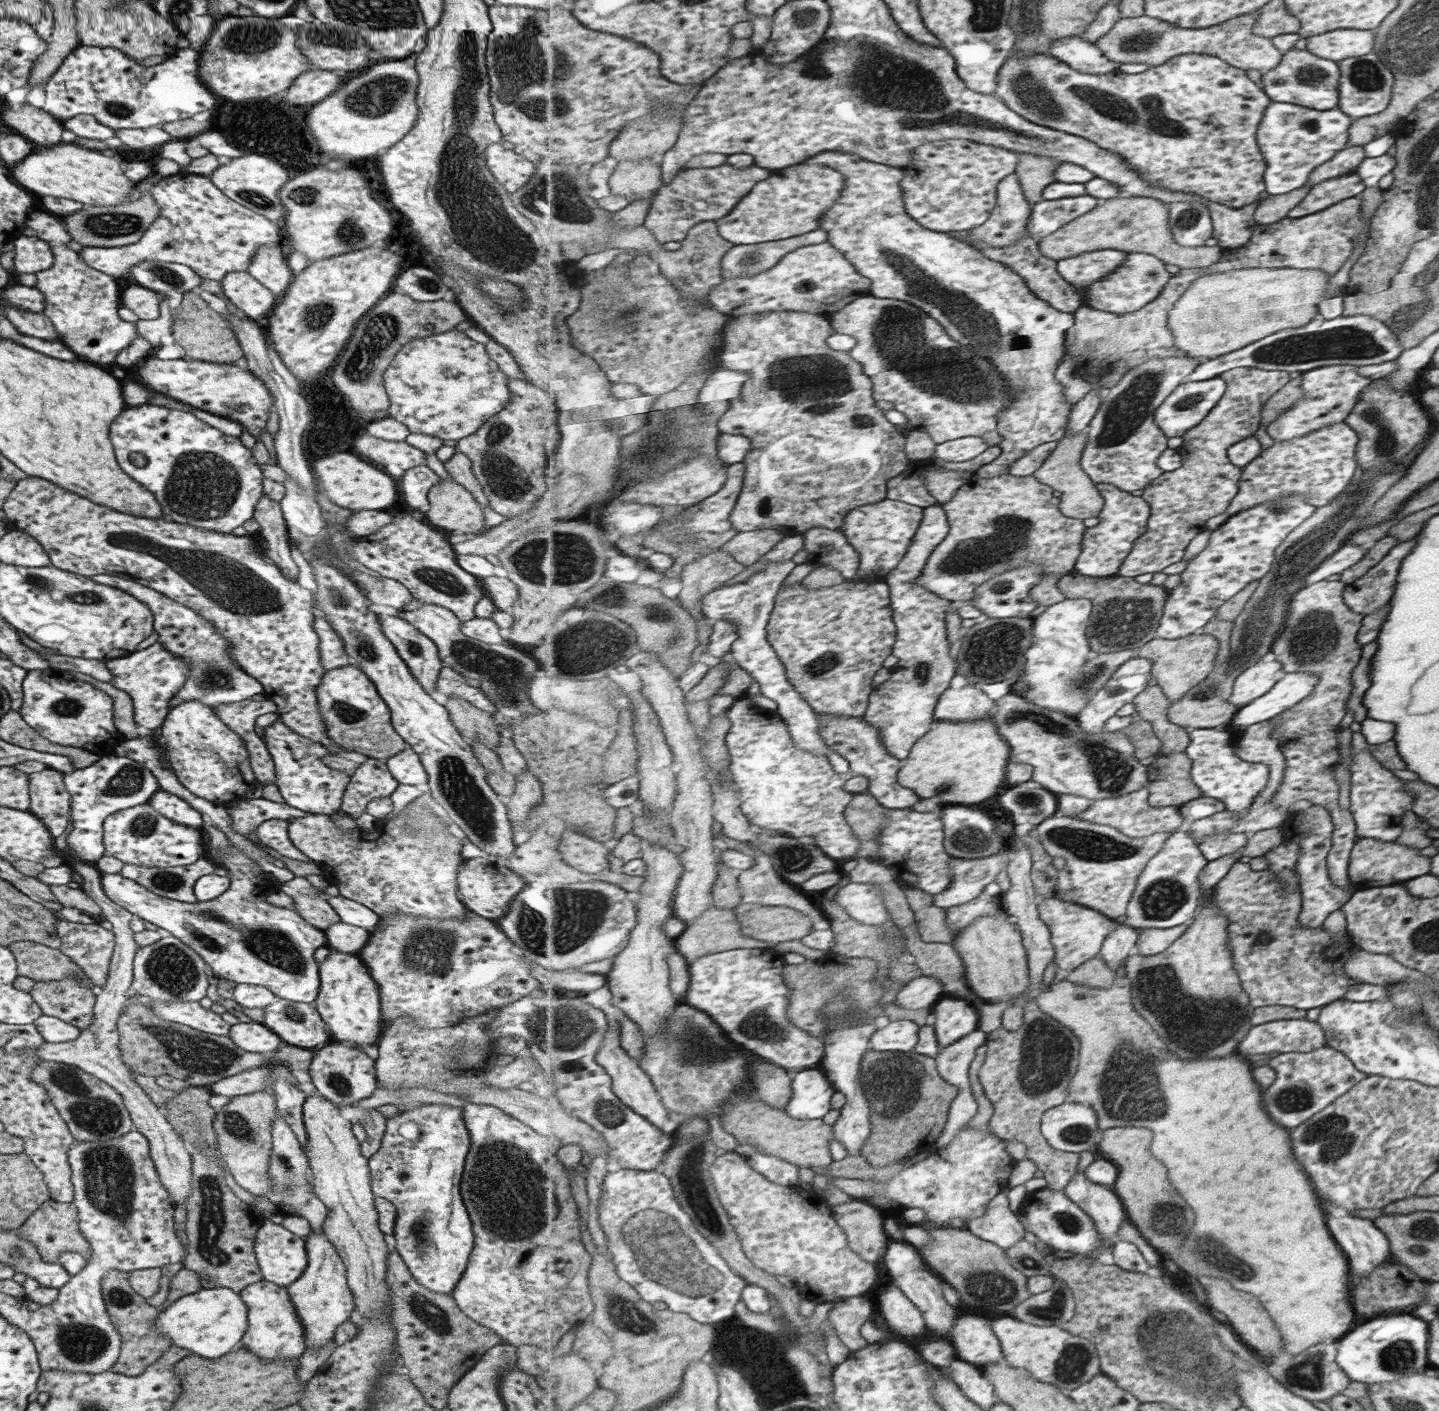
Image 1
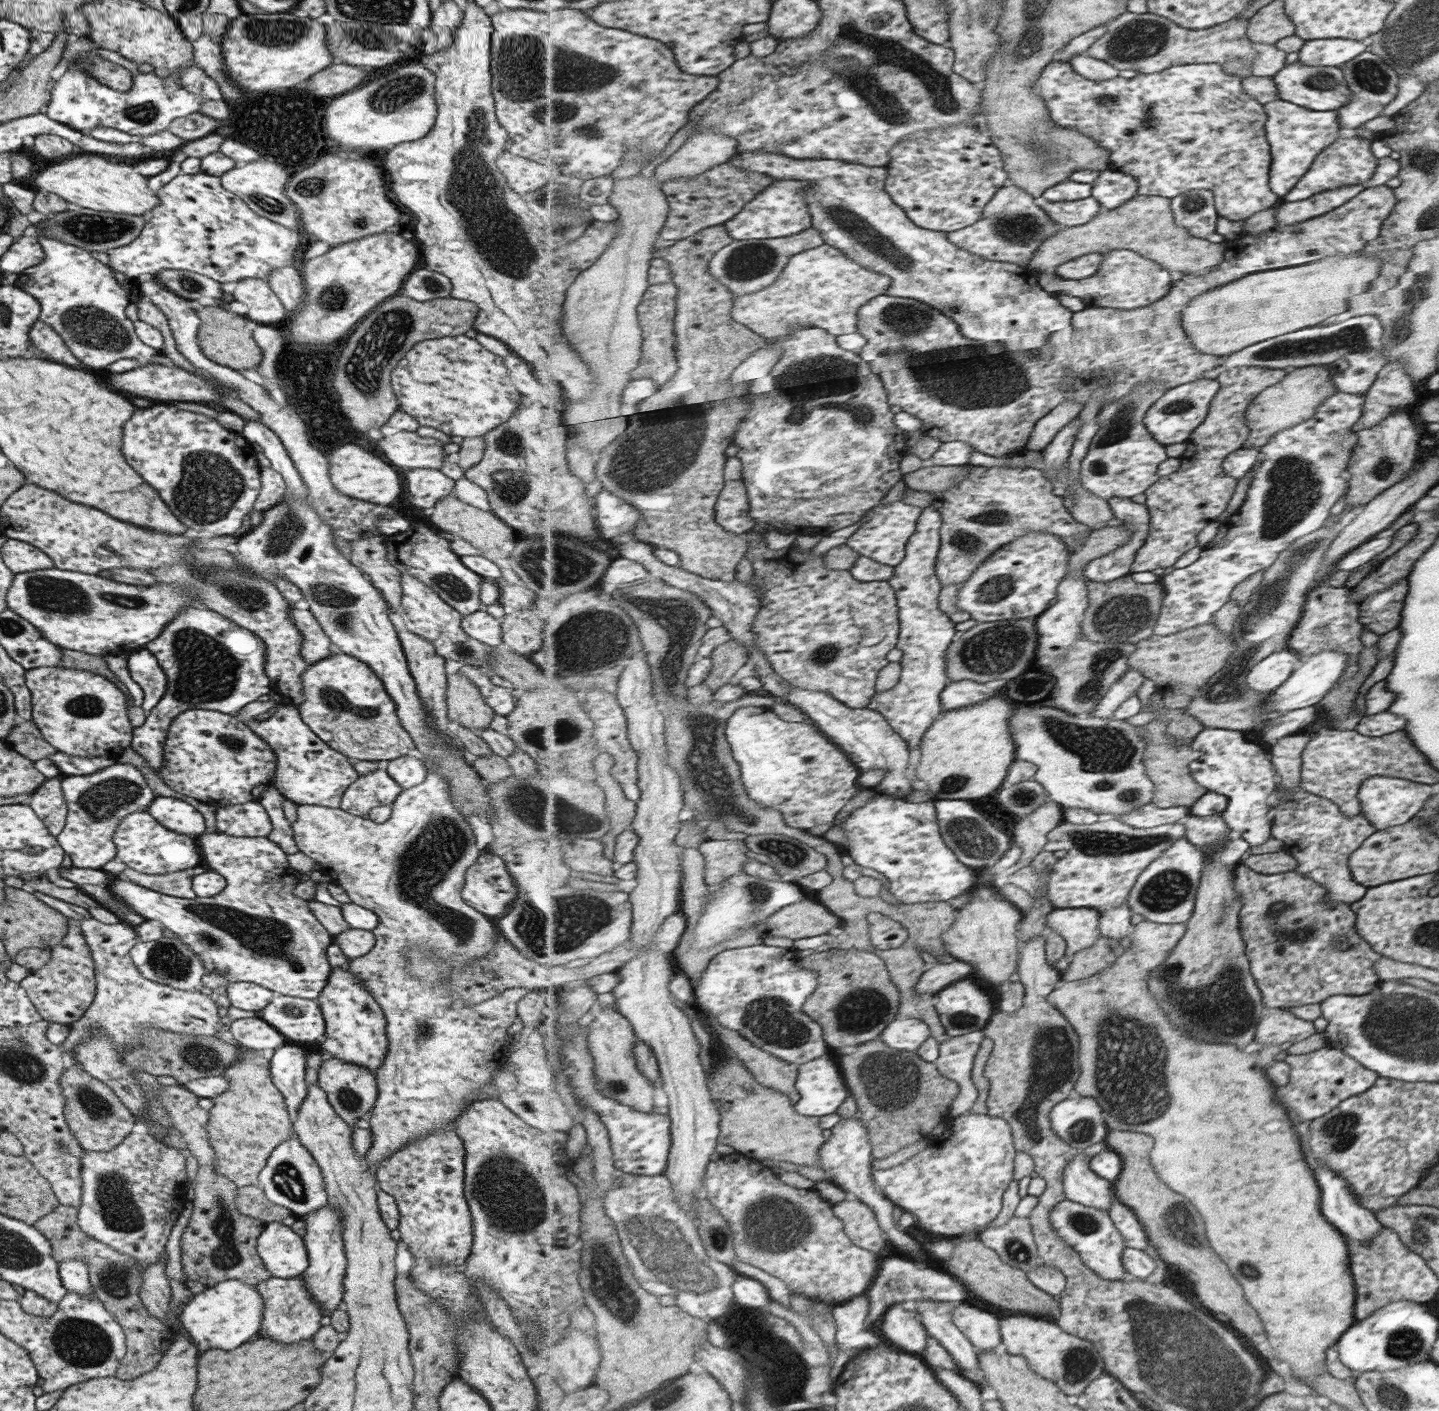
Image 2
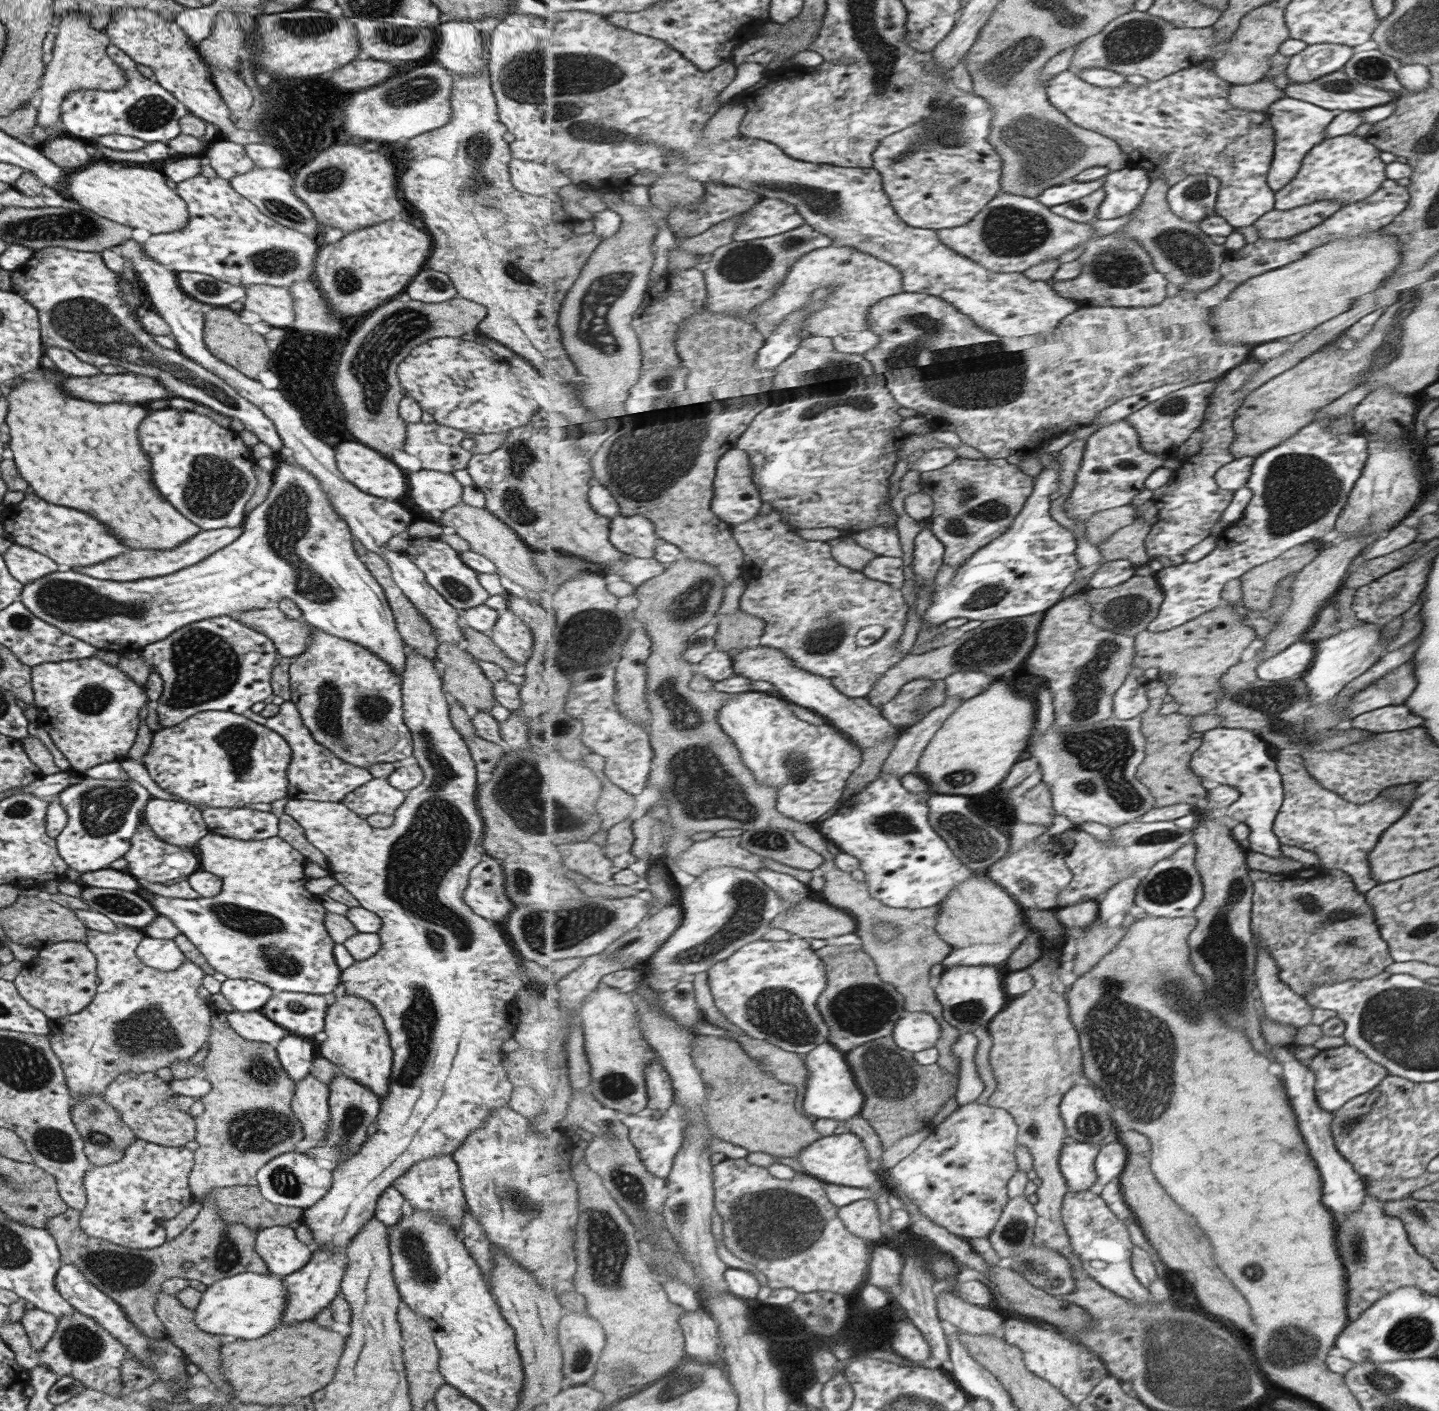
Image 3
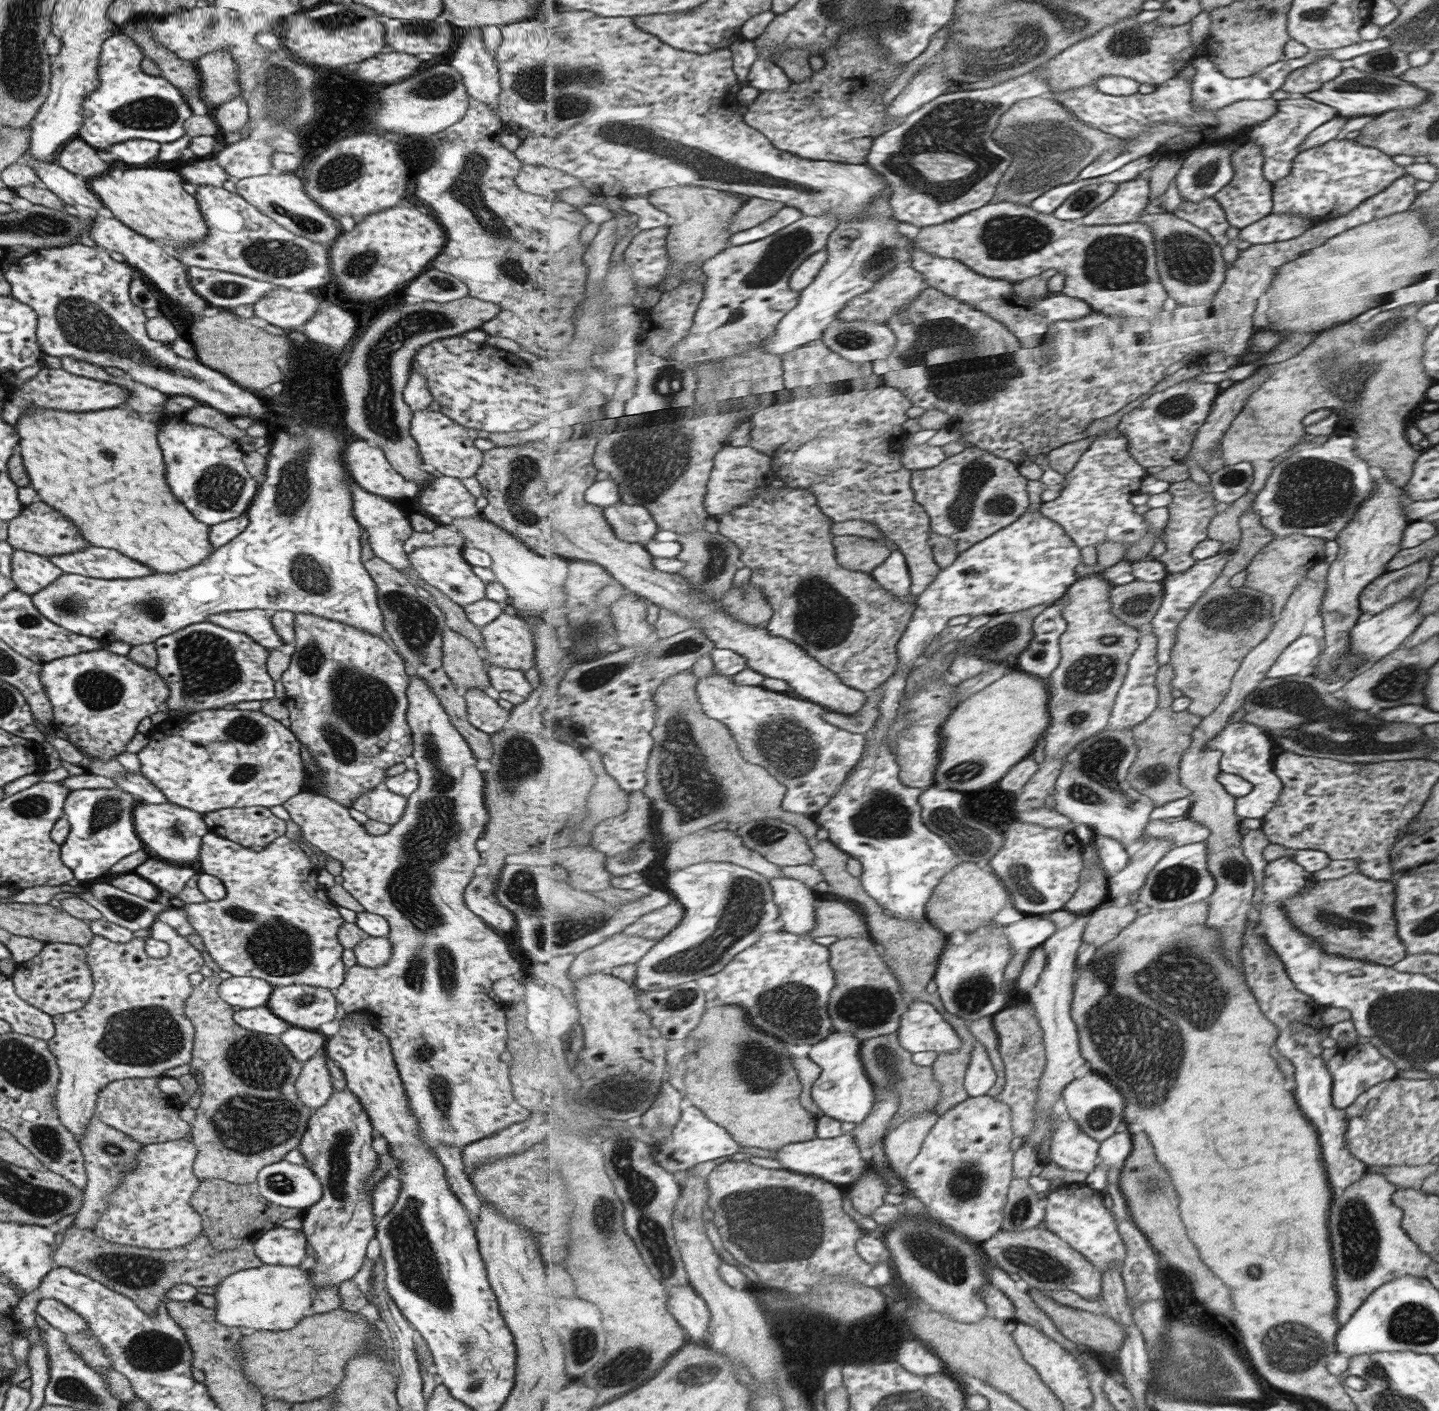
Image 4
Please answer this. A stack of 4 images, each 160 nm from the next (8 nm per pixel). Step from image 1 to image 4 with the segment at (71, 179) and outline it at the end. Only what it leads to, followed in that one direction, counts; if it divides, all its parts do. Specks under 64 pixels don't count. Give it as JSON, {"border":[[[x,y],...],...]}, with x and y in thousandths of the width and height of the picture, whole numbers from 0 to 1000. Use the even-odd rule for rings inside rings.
{"border":[[[91,118],[83,128],[70,123],[61,128],[62,135],[66,137],[73,147],[88,162],[115,175],[124,176],[139,172],[144,166],[144,159],[140,153],[137,142],[127,135],[127,128],[122,120],[109,120]]]}

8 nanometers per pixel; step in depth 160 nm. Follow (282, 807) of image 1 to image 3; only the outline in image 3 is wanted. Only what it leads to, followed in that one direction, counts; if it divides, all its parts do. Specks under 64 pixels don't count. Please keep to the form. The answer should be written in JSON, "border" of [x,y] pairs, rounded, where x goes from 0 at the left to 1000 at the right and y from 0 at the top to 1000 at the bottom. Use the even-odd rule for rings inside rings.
{"border":[[[143,572],[139,578],[147,591],[176,596],[193,592],[193,579],[187,575]]]}

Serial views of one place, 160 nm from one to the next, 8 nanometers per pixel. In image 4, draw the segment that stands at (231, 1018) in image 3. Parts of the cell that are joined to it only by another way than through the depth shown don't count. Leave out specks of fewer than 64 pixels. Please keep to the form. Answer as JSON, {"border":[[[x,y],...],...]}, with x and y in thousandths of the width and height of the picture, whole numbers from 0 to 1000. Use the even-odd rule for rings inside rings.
{"border":[[[184,713],[167,715],[161,721],[166,727],[185,734],[194,734],[201,727]]]}

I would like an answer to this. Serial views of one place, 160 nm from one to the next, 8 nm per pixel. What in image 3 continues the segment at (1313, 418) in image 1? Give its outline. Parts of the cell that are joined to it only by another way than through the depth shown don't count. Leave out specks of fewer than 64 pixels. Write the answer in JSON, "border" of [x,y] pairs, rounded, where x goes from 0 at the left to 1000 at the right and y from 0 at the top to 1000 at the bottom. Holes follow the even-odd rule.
{"border":[[[912,298],[912,300],[904,303],[903,305],[901,305],[901,308],[896,309],[894,312],[892,312],[892,314],[887,315],[887,317],[882,318],[879,321],[876,321],[876,323],[874,323],[871,325],[871,327],[869,330],[869,336],[867,339],[867,342],[864,343],[868,347],[869,347],[870,351],[867,356],[867,359],[864,360],[863,364],[863,367],[861,367],[859,370],[851,374],[851,377],[849,378],[846,381],[846,387],[840,392],[840,394],[838,394],[836,397],[834,397],[831,399],[822,399],[817,402],[809,401],[806,405],[803,406],[803,409],[805,411],[807,417],[808,417],[808,427],[805,429],[805,434],[803,437],[801,441],[798,441],[797,446],[800,448],[810,448],[818,444],[820,444],[821,442],[826,442],[835,436],[839,435],[842,432],[844,432],[846,429],[849,429],[848,424],[848,420],[850,418],[851,413],[853,413],[855,411],[860,410],[864,405],[869,404],[871,402],[873,402],[874,400],[878,400],[879,398],[885,397],[890,391],[894,391],[895,388],[900,388],[901,386],[908,385],[910,383],[914,384],[914,383],[917,383],[917,381],[922,378],[924,376],[928,374],[928,371],[929,366],[931,365],[934,357],[937,354],[937,351],[940,349],[940,346],[942,344],[942,342],[945,339],[946,335],[947,334],[949,325],[951,323],[951,316],[950,316],[950,310],[946,308],[924,308],[921,306],[924,298],[922,298]]]}

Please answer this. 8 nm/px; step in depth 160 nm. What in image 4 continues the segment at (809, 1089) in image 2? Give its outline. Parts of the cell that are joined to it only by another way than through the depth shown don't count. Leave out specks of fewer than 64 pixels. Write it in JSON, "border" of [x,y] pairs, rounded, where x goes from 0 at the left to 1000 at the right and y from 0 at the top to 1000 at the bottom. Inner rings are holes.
{"border":[[[580,731],[571,738],[566,740],[562,746],[571,757],[569,765],[566,766],[564,776],[566,781],[575,791],[584,795],[593,795],[595,797],[603,792],[609,782],[609,772],[599,751],[600,737],[593,731]]]}

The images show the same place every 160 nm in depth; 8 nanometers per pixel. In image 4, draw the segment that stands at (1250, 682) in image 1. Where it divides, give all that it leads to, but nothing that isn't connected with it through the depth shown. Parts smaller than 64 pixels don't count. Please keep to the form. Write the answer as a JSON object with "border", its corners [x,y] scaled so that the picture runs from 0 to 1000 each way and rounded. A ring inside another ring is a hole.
{"border":[[[911,450],[902,451],[890,462],[889,466],[882,473],[880,480],[890,481],[910,476],[914,467],[917,466],[917,462],[918,458],[914,451]]]}

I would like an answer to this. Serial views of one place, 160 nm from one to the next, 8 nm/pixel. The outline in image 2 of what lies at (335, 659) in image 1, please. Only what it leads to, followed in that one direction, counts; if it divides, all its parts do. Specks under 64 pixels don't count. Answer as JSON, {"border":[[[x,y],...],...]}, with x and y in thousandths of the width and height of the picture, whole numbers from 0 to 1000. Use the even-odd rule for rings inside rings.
{"border":[[[202,430],[200,438],[203,439],[208,449],[208,465],[213,471],[222,469],[231,463],[231,457],[224,449],[219,437],[214,432],[207,432]]]}

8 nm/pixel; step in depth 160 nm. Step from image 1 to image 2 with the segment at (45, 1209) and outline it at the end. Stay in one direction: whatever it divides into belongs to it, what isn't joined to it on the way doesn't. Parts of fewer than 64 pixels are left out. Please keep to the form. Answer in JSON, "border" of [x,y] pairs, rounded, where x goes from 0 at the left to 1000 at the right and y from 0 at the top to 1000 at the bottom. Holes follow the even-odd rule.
{"border":[[[40,853],[22,868],[34,880],[37,893],[40,895],[44,893],[56,893],[60,898],[61,908],[67,921],[77,931],[86,944],[88,960],[83,965],[79,976],[83,978],[95,977],[95,975],[106,972],[115,957],[119,953],[117,940],[105,933],[96,919],[95,906],[99,899],[95,897],[90,890],[60,876],[54,869],[54,858],[54,855]]]}

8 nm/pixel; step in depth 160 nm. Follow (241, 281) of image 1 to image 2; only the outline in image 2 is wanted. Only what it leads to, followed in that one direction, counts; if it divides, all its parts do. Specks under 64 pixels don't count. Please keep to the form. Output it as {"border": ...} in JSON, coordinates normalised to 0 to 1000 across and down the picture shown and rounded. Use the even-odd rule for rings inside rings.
{"border":[[[180,197],[163,199],[162,211],[172,217],[170,225],[174,230],[194,231],[201,223],[186,200]]]}

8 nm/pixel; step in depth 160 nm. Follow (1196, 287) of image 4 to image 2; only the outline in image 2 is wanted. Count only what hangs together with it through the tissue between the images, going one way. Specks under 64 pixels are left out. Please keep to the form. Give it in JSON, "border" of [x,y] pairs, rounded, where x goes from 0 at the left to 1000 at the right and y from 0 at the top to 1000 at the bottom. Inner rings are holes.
{"border":[[[790,138],[783,145],[767,149],[758,157],[747,161],[739,161],[728,169],[720,178],[714,188],[716,192],[733,193],[738,187],[758,179],[770,179],[771,177],[788,177],[811,191],[818,191],[823,195],[836,196],[851,184],[851,172],[842,172],[839,169],[831,168],[826,162],[817,157],[814,141],[809,139]]]}

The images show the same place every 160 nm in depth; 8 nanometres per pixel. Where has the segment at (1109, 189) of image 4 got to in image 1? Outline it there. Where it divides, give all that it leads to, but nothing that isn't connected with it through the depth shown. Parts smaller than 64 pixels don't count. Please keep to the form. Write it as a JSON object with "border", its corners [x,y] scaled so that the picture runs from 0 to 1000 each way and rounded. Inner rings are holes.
{"border":[[[755,137],[747,140],[737,140],[736,142],[725,141],[717,147],[715,167],[718,167],[722,172],[748,155],[765,146],[767,143],[767,141]]]}

